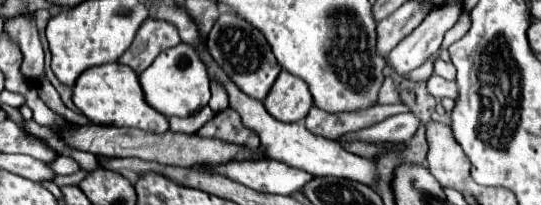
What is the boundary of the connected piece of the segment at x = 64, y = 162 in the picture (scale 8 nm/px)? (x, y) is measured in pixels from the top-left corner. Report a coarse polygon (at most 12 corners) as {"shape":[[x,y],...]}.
{"shape":[[57,157],[49,163],[57,175],[71,175],[79,171],[77,161]]}

